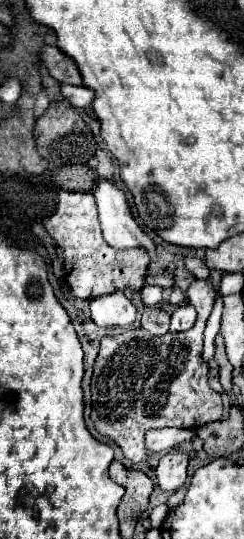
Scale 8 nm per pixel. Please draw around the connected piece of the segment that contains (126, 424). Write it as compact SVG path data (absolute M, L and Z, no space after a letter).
M194 279L190 283L186 299L198 313L190 331L154 337L144 329L126 329L120 335L106 335L100 341L100 353L90 381L90 421L100 435L118 443L124 457L132 463L140 463L150 457L150 453L142 447L142 435L146 429L196 429L222 419L222 399L220 393L210 389L210 369L202 359L204 327L212 313L216 293L218 289L210 279Z

